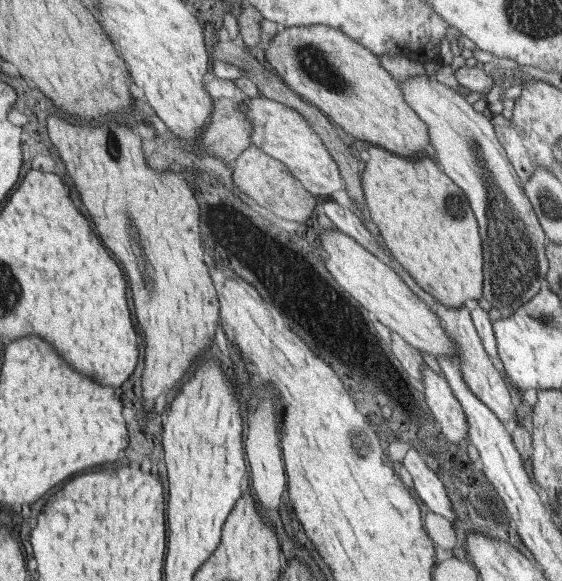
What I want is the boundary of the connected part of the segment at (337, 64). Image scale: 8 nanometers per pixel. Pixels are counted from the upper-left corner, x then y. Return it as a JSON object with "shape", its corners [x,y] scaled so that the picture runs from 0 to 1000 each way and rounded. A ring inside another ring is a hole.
{"shape":[[[557,43],[557,45],[525,45],[509,46],[504,53],[495,55],[480,71],[479,83],[470,86],[472,100],[477,103],[484,114],[493,120],[493,127],[518,150],[528,162],[532,162],[539,170],[550,174],[553,179],[568,184],[582,203],[589,203],[593,210],[598,210],[614,224],[614,227],[625,231],[632,238],[637,238],[649,246],[662,246],[665,251],[678,251],[681,256],[689,256],[694,262],[712,267],[714,270],[724,272],[746,272],[753,267],[767,269],[767,229],[763,227],[762,213],[749,201],[742,198],[738,188],[724,174],[724,167],[719,164],[717,153],[712,150],[710,141],[699,138],[699,131],[674,110],[671,96],[662,86],[653,86],[642,79],[641,71],[633,71],[619,59],[600,52],[598,48],[589,48],[582,43]]]}

